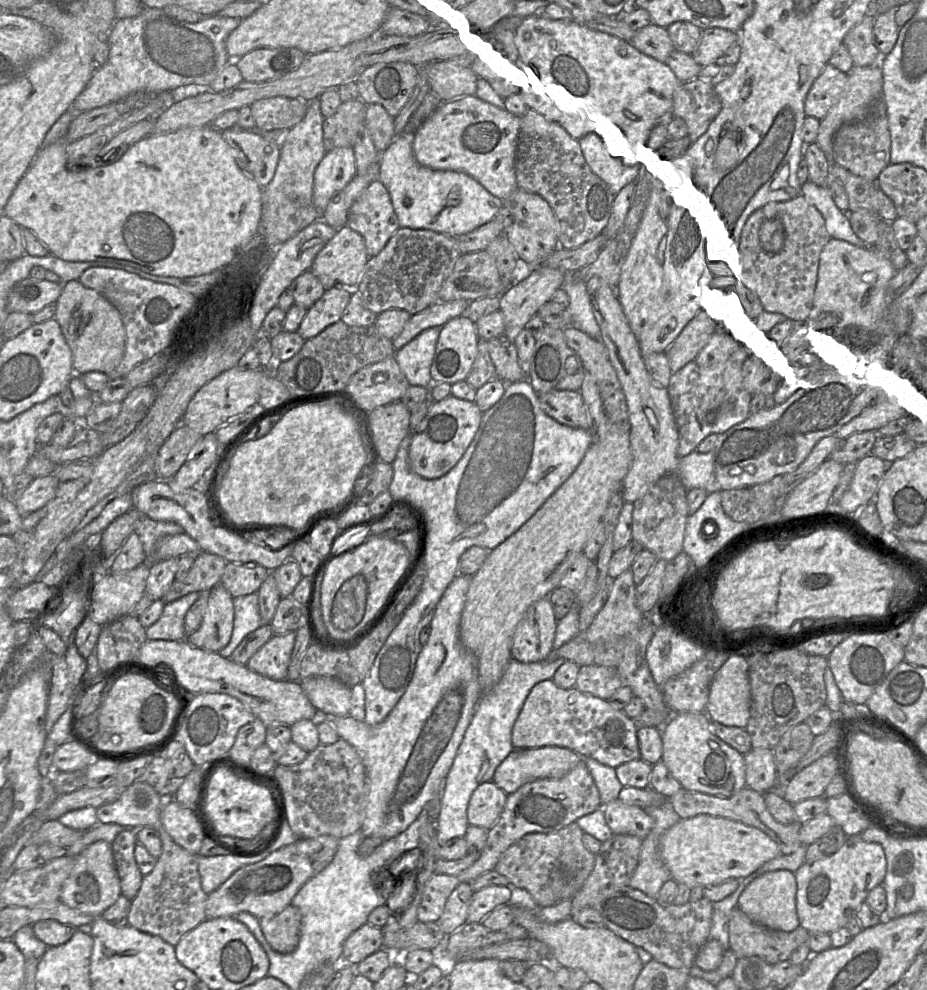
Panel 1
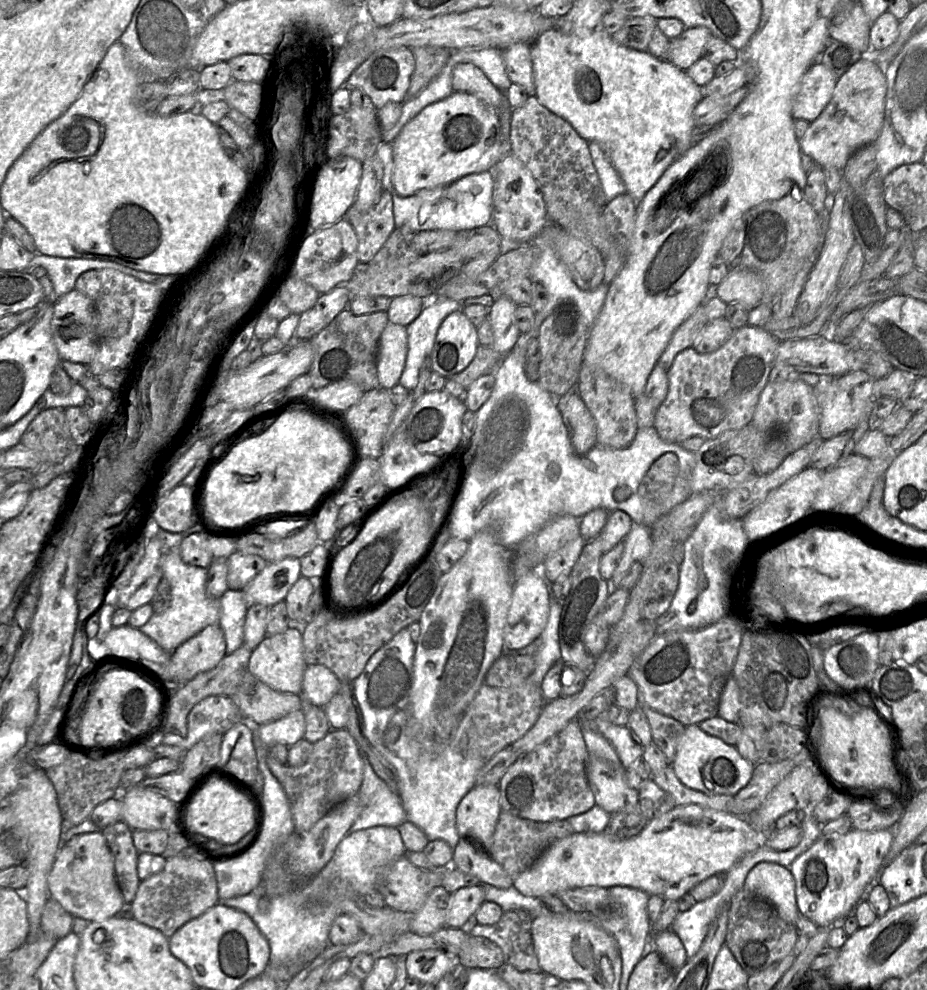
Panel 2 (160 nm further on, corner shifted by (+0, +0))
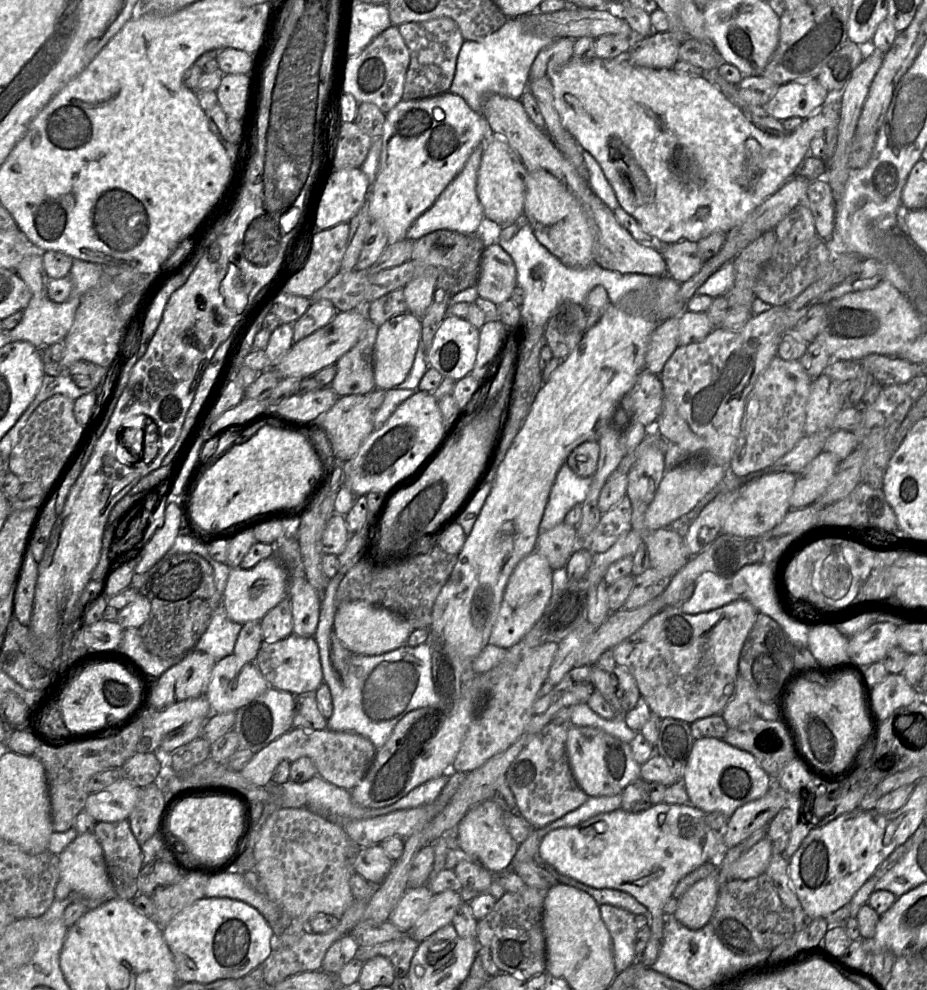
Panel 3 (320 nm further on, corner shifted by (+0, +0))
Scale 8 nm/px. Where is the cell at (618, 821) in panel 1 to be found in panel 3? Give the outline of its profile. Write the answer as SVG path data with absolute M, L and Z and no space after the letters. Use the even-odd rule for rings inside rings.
M569 725L566 750L573 776L588 797L621 794L630 783L642 779L641 765L633 758L630 743L598 727Z

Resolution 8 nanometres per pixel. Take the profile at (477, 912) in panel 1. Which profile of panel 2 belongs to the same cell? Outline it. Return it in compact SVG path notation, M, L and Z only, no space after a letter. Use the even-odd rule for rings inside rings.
M485 884L464 887L451 893L446 927L466 929L474 920L474 915L485 901Z

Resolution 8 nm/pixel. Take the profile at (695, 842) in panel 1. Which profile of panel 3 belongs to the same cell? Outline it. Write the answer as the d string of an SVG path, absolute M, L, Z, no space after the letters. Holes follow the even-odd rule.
M654 804L649 809L644 810L639 813L629 813L619 808L617 810L601 813L595 815L586 821L579 823L573 827L565 827L558 828L547 835L545 835L540 843L539 847L539 857L540 859L550 868L554 869L556 872L569 876L583 884L591 886L593 888L613 888L618 889L624 892L629 893L633 897L635 897L639 902L648 907L648 910L651 914L651 933L652 937L656 937L657 940L661 942L664 935L664 925L665 925L665 913L664 913L664 905L667 900L672 896L675 887L678 882L688 873L695 870L697 867L702 865L703 863L710 860L719 860L719 857L726 850L723 843L723 836L721 832L716 832L712 828L710 828L705 821L706 813L701 809L695 807L694 805L688 804Z

